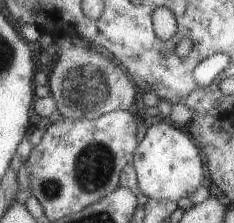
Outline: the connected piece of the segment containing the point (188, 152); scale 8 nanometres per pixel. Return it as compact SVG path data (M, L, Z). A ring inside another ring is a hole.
M162 118L151 125L136 148L133 164L137 170L141 191L149 199L177 202L191 196L205 184L205 166L202 147L190 132L179 130Z

